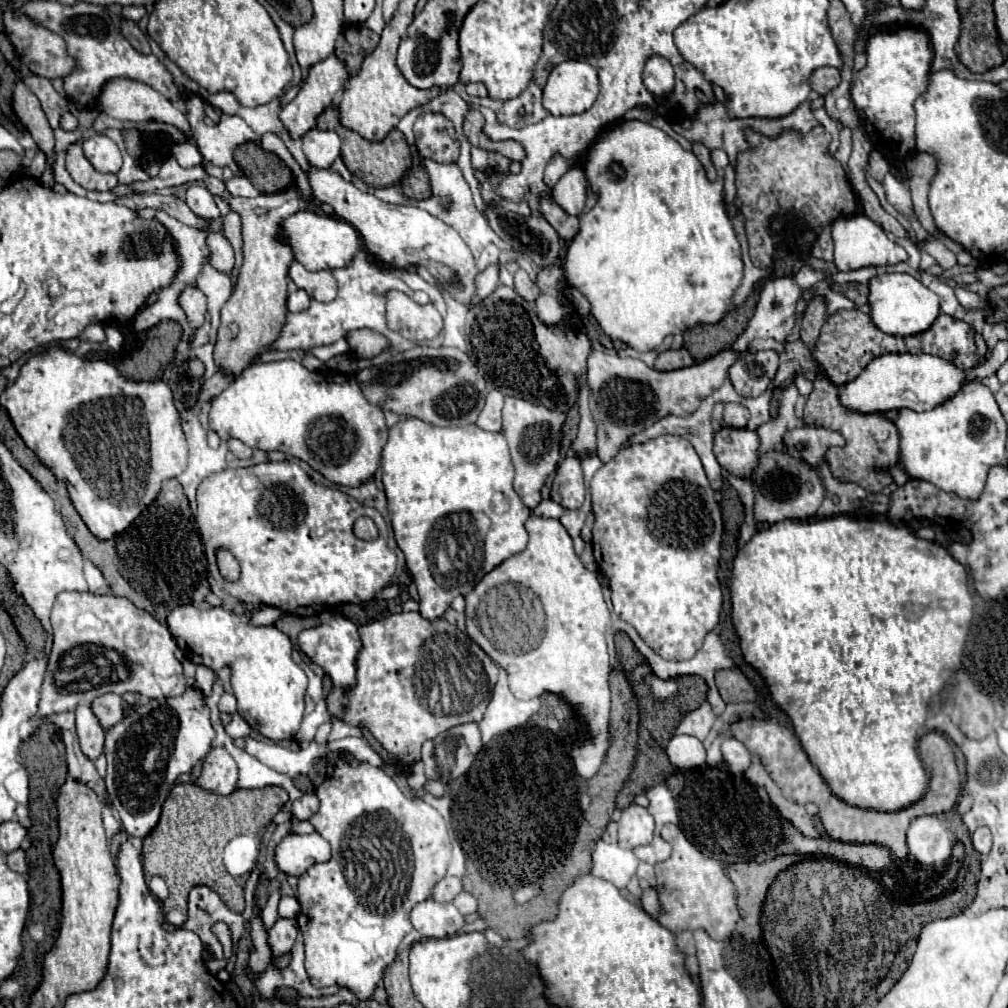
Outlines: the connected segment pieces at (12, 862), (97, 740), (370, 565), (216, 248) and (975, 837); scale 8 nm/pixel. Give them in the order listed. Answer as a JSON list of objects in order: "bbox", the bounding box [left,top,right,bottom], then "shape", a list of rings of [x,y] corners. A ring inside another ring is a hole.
[{"bbox":[6,849,26,875],"shape":[[[16,849],[14,853],[10,853],[10,855],[6,857],[6,863],[8,863],[8,867],[10,867],[12,871],[26,875],[26,853],[24,853],[22,849]]]},{"bbox":[76,705,106,761],"shape":[[[88,705],[76,709],[76,733],[78,733],[82,753],[88,759],[96,761],[102,755],[104,735],[106,733],[98,725],[98,719],[94,717],[94,713],[92,713],[92,709]]]},{"bbox":[198,463,396,617],"shape":[[[262,463],[246,469],[224,469],[222,473],[216,473],[210,477],[210,481],[202,483],[202,489],[198,491],[198,531],[204,545],[206,559],[208,559],[208,571],[218,581],[218,585],[238,597],[244,603],[252,605],[272,605],[286,613],[310,617],[320,615],[326,609],[332,609],[340,603],[362,603],[370,601],[378,591],[382,591],[386,585],[392,585],[392,577],[396,571],[396,553],[386,545],[386,523],[382,515],[374,507],[362,507],[358,501],[350,499],[346,493],[338,489],[328,489],[322,485],[316,485],[296,463]],[[276,487],[282,487],[288,493],[294,493],[298,499],[298,505],[302,511],[294,517],[294,505],[286,501],[272,501],[272,515],[276,515],[278,523],[272,523],[268,515],[258,513],[258,505],[262,501],[264,491],[272,491]],[[362,515],[370,515],[380,531],[380,537],[374,541],[362,541],[354,535],[352,527],[354,521]],[[224,547],[234,553],[238,559],[242,573],[240,579],[230,583],[222,579],[216,567],[216,549]]]},{"bbox":[210,233,234,275],"shape":[[[214,233],[214,237],[210,237],[210,265],[214,269],[218,269],[220,273],[232,275],[234,269],[234,251],[232,245],[228,243],[228,239],[222,233]]]},{"bbox":[972,827,992,855],"shape":[[[978,827],[974,833],[972,833],[972,845],[978,853],[986,855],[992,847],[992,835],[990,835],[990,829],[986,827]]]}]

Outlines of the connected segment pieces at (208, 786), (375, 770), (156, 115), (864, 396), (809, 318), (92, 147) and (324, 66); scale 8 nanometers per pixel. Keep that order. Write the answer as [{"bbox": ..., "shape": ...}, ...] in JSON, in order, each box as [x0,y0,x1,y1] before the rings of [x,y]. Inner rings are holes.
[{"bbox":[192,747,238,797],"shape":[[[212,747],[204,757],[200,777],[192,783],[204,791],[226,797],[238,789],[238,765],[224,747]]]},{"bbox":[298,755,450,999],"shape":[[[340,755],[332,775],[316,789],[316,795],[320,799],[320,809],[318,813],[314,813],[314,817],[310,817],[310,823],[314,825],[314,829],[332,845],[332,859],[326,861],[326,863],[318,863],[314,867],[310,867],[302,877],[298,877],[298,903],[300,903],[300,913],[298,913],[298,927],[304,935],[304,945],[306,945],[306,971],[308,971],[308,977],[312,981],[314,987],[328,987],[328,985],[342,985],[342,987],[348,987],[350,991],[354,991],[360,999],[370,999],[372,993],[374,993],[374,987],[378,985],[378,981],[382,979],[384,971],[388,965],[394,963],[396,955],[398,955],[398,945],[400,941],[414,929],[412,923],[410,923],[410,911],[416,903],[420,901],[426,901],[432,897],[432,891],[434,891],[434,885],[436,881],[440,881],[444,875],[446,875],[446,869],[448,869],[448,861],[450,861],[450,839],[448,839],[448,829],[446,829],[446,823],[442,819],[442,815],[430,807],[426,801],[422,799],[410,799],[406,797],[398,785],[392,781],[392,777],[388,777],[380,767],[372,767],[368,763],[358,763],[356,767],[348,765],[346,759]],[[388,825],[390,829],[400,829],[400,837],[408,837],[408,845],[410,845],[410,851],[412,851],[412,857],[406,855],[406,859],[386,859],[382,855],[382,851],[378,849],[378,843],[380,843],[380,837],[384,833],[384,827]]]},{"bbox":[100,79,194,139],"shape":[[[116,79],[110,81],[102,93],[100,93],[100,111],[104,111],[106,115],[114,117],[114,119],[122,119],[122,121],[134,121],[134,123],[146,123],[146,121],[162,121],[162,123],[170,123],[174,127],[178,127],[182,131],[182,135],[188,139],[194,137],[192,127],[186,119],[186,115],[182,111],[178,111],[162,93],[158,93],[156,89],[152,89],[150,85],[138,83],[138,81],[130,81],[130,79]]]},{"bbox":[838,353,966,413],"shape":[[[888,353],[888,355],[872,359],[854,381],[840,385],[838,393],[840,393],[840,403],[848,411],[856,411],[856,413],[884,413],[884,411],[904,409],[904,407],[912,411],[930,411],[934,409],[934,405],[940,405],[942,401],[946,401],[946,397],[952,397],[964,385],[964,381],[966,381],[966,371],[958,369],[954,363],[944,361],[940,357],[912,355],[912,353]]]},{"bbox":[800,299,828,349],"shape":[[[814,299],[804,315],[802,315],[802,327],[800,327],[800,339],[808,349],[814,349],[814,341],[818,339],[820,327],[824,325],[828,313],[826,313],[826,303],[822,299]]]},{"bbox":[82,135,122,173],"shape":[[[94,135],[82,143],[86,159],[100,173],[118,173],[122,167],[122,155],[118,145],[106,135]]]},{"bbox":[280,55,348,137],"shape":[[[330,55],[328,59],[316,63],[310,73],[308,73],[308,79],[304,81],[302,89],[298,91],[298,95],[282,109],[280,113],[280,119],[284,123],[284,127],[288,129],[288,133],[292,137],[302,137],[306,131],[310,131],[314,127],[314,121],[318,117],[318,113],[322,113],[322,109],[326,109],[326,105],[332,105],[334,103],[334,95],[342,89],[344,81],[348,79],[348,69],[344,67],[342,61],[338,61],[336,55]]]}]

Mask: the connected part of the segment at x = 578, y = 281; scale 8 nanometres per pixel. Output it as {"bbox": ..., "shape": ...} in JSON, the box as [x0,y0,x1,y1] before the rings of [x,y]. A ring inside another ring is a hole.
{"bbox":[564,121,742,351],"shape":[[[620,121],[612,125],[612,129],[606,129],[602,137],[594,143],[594,149],[590,149],[588,159],[584,163],[586,179],[594,193],[598,193],[598,203],[592,207],[590,213],[586,213],[580,219],[580,231],[574,241],[568,243],[566,257],[564,257],[564,273],[566,281],[574,285],[592,305],[592,315],[596,317],[598,325],[610,339],[620,339],[634,351],[650,351],[656,349],[666,335],[682,333],[696,323],[718,323],[726,311],[730,309],[730,299],[740,285],[742,279],[742,257],[740,257],[740,243],[736,239],[736,233],[732,229],[732,223],[724,211],[724,199],[722,199],[722,177],[728,167],[728,155],[722,149],[712,151],[712,163],[718,169],[718,181],[710,183],[702,171],[700,161],[694,157],[692,151],[684,151],[672,137],[668,137],[664,131],[652,127],[650,123],[642,121]]]}

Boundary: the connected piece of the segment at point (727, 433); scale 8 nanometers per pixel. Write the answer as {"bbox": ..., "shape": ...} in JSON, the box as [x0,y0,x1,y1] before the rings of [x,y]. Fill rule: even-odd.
{"bbox":[714,427,758,477],"shape":[[[722,427],[714,433],[714,455],[718,463],[736,477],[750,477],[758,461],[758,435],[748,429]]]}

